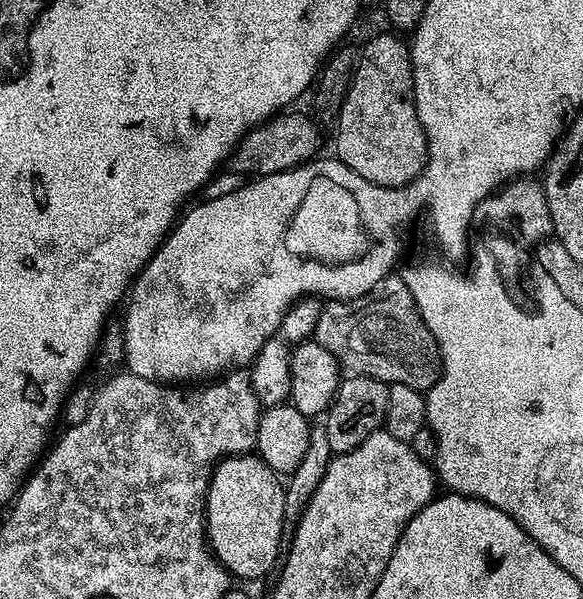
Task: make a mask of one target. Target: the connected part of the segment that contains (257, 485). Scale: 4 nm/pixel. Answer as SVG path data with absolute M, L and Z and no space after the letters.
M252 452L221 458L212 469L208 495L204 501L208 549L227 568L233 579L260 578L271 572L272 565L273 570L277 565L286 538L284 488L281 475Z

